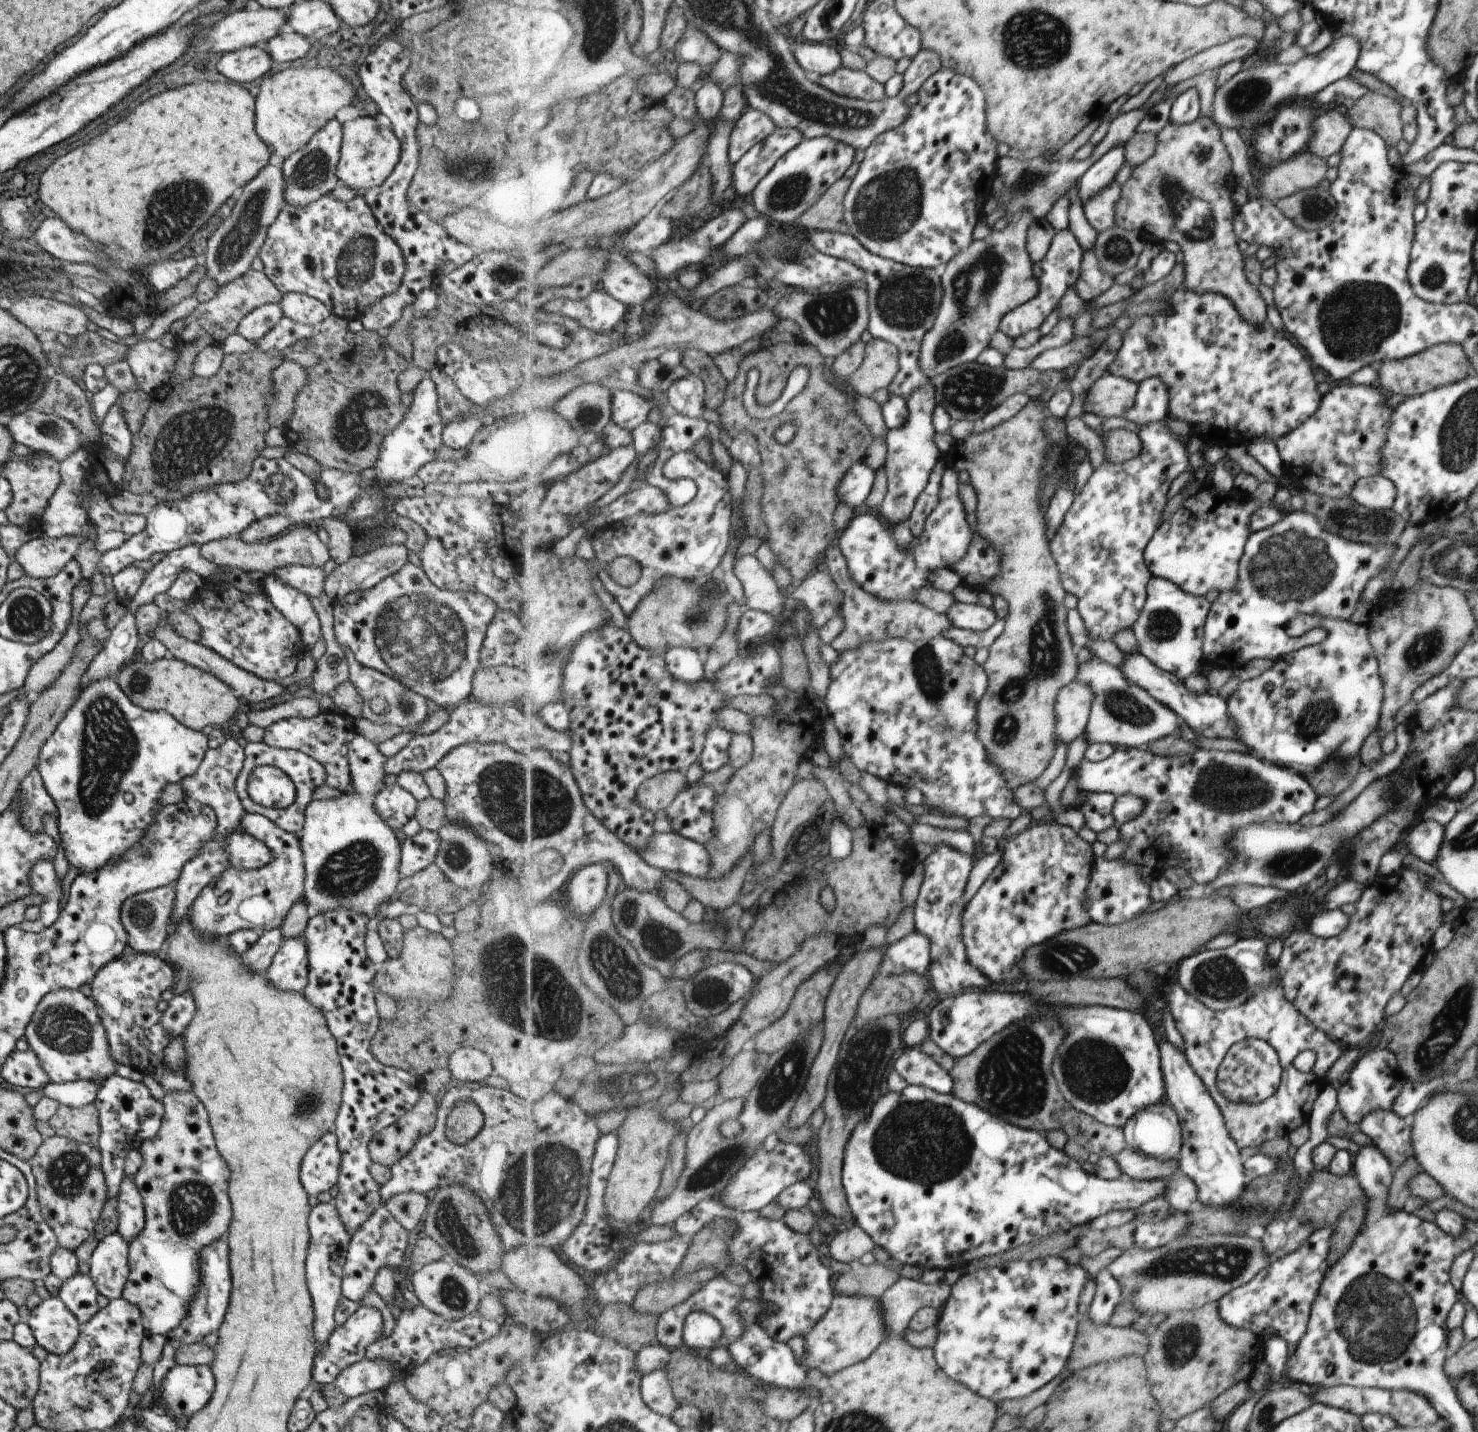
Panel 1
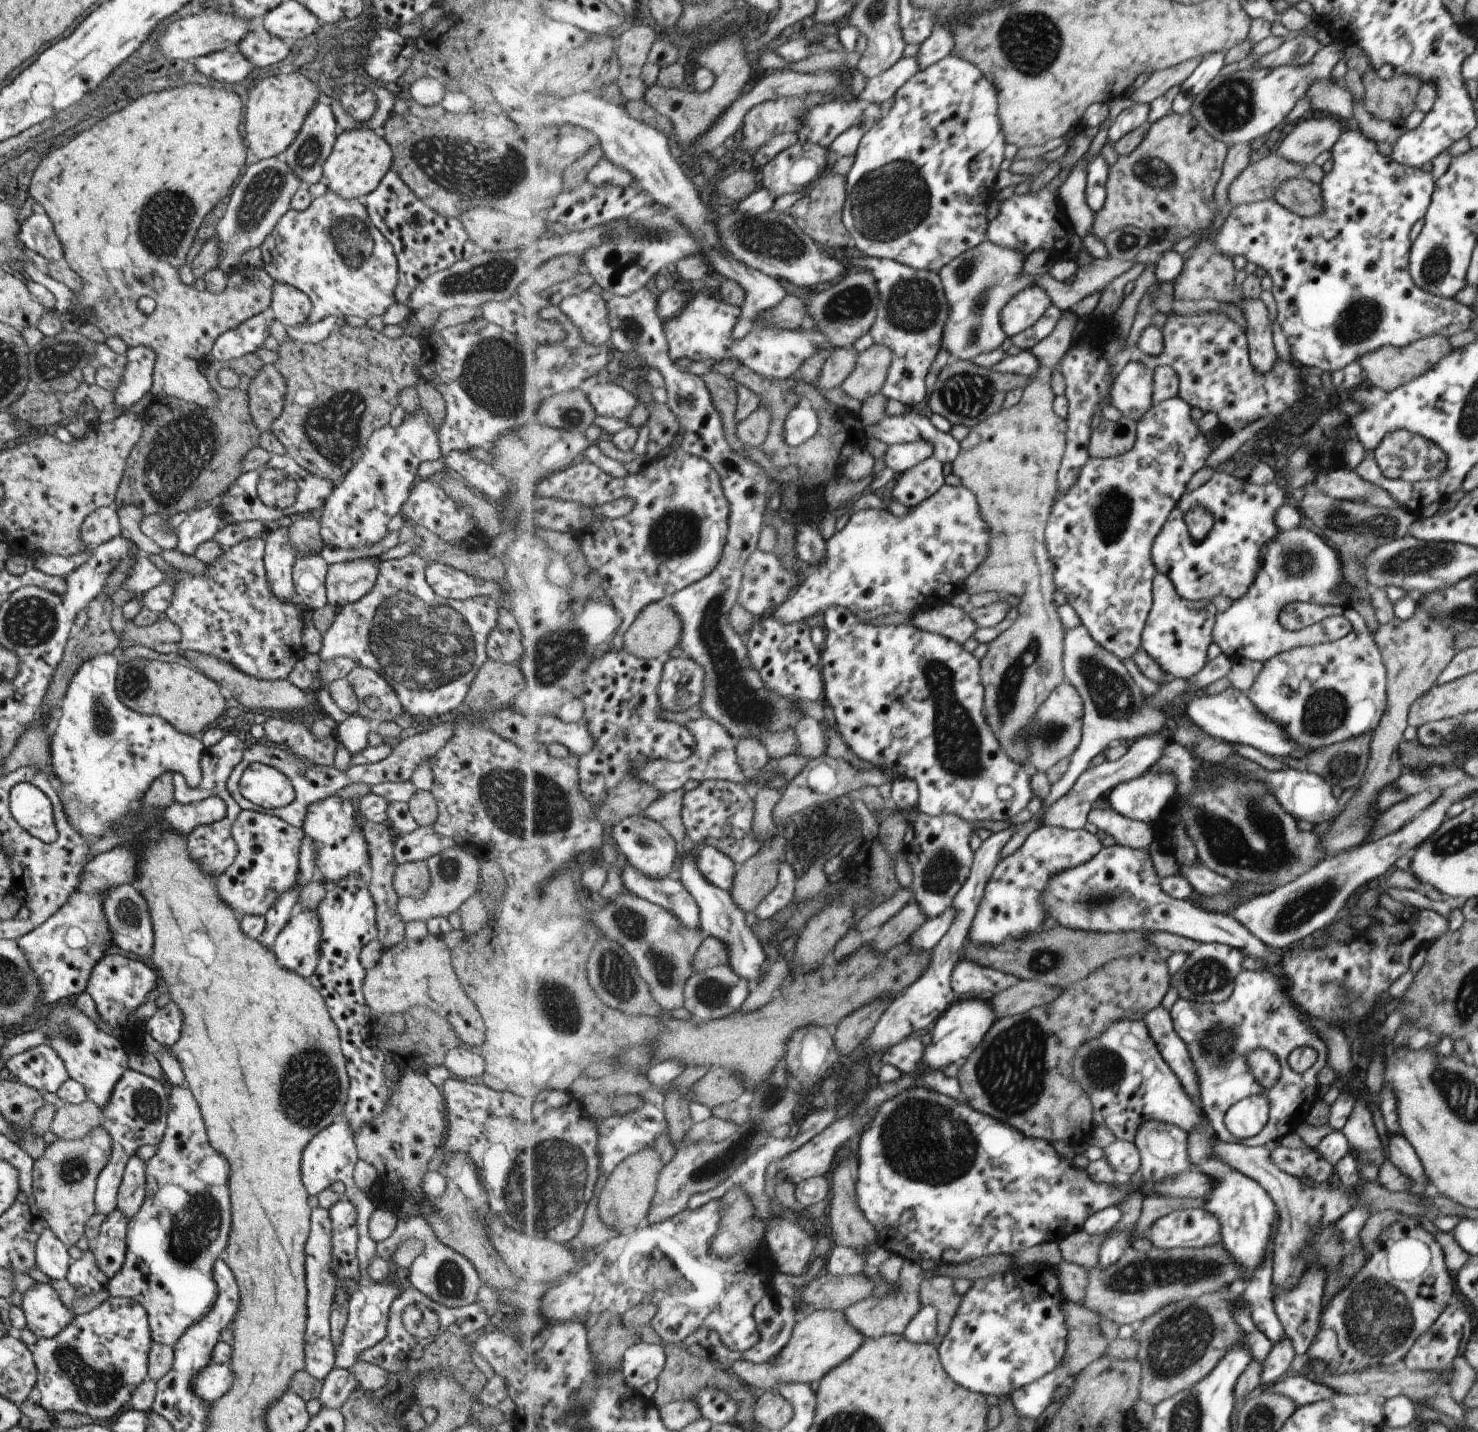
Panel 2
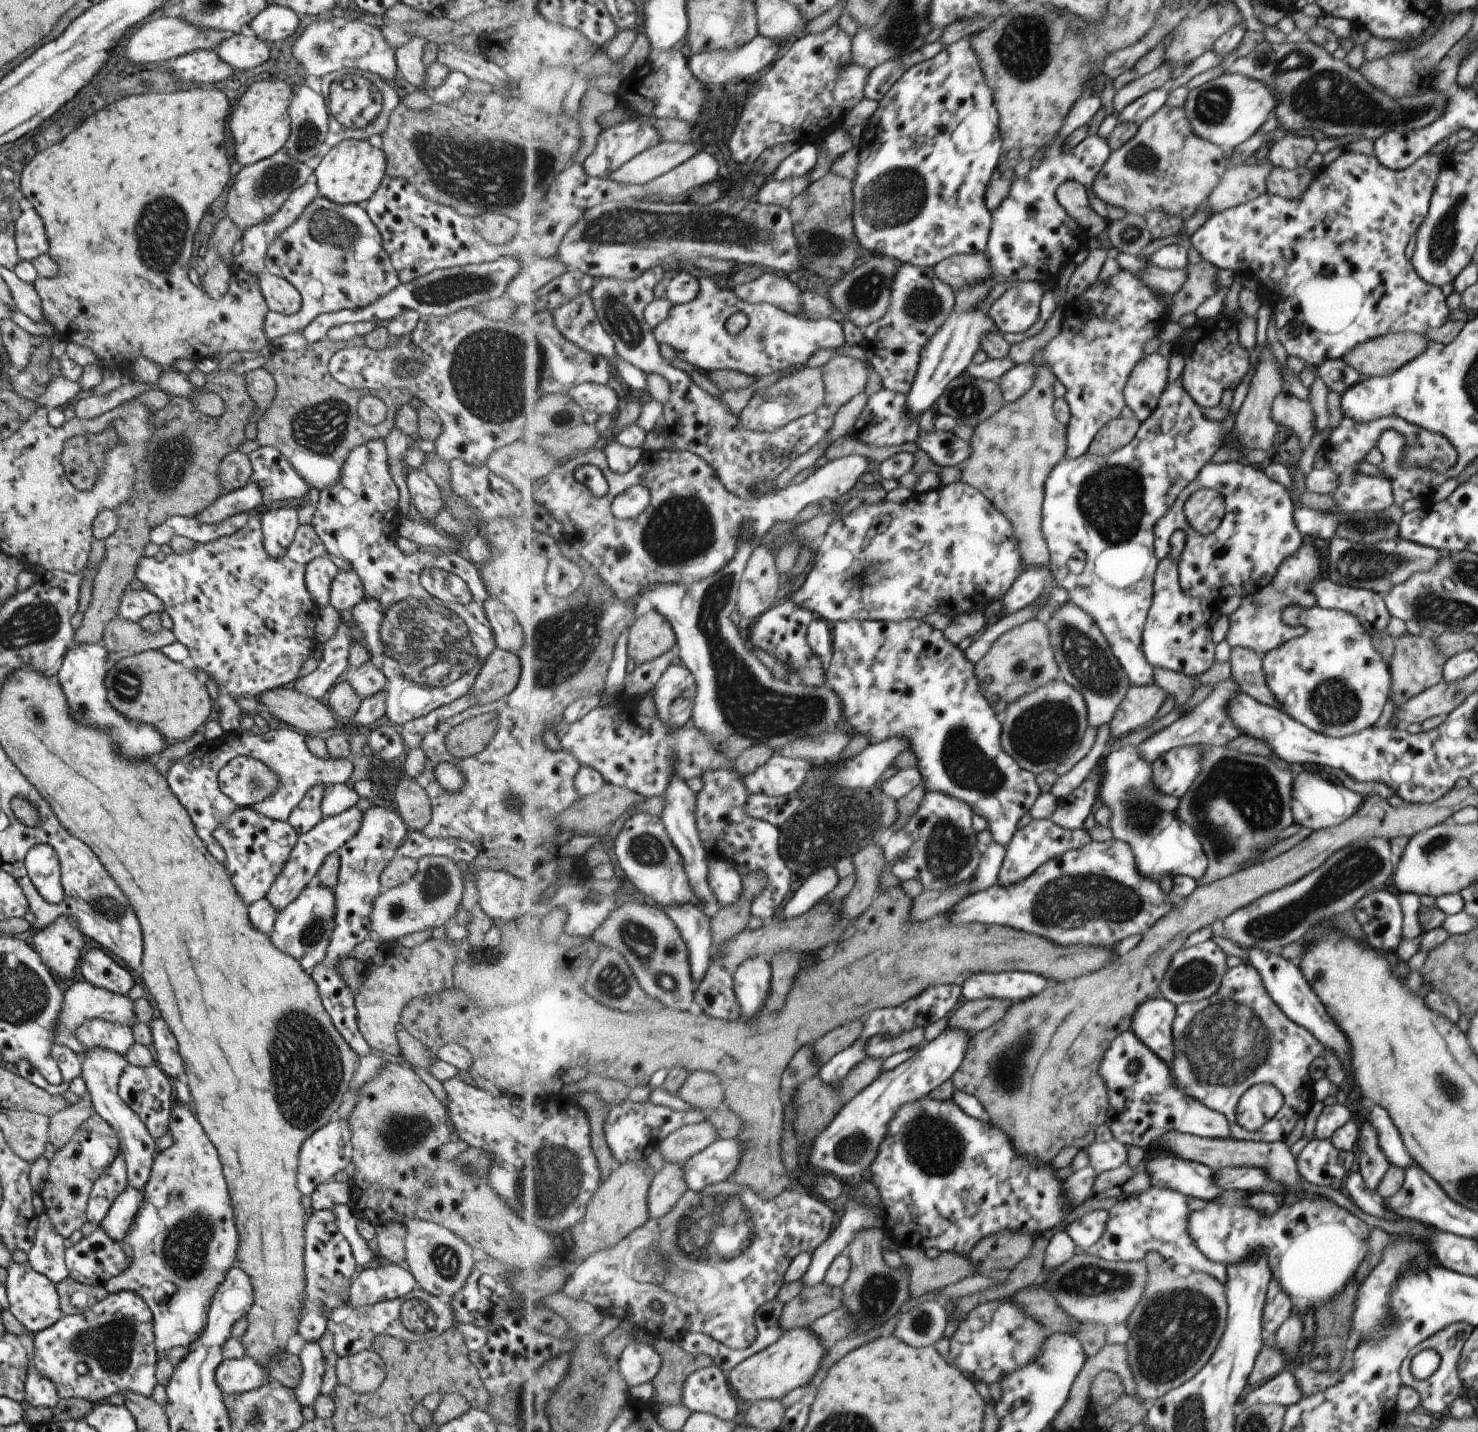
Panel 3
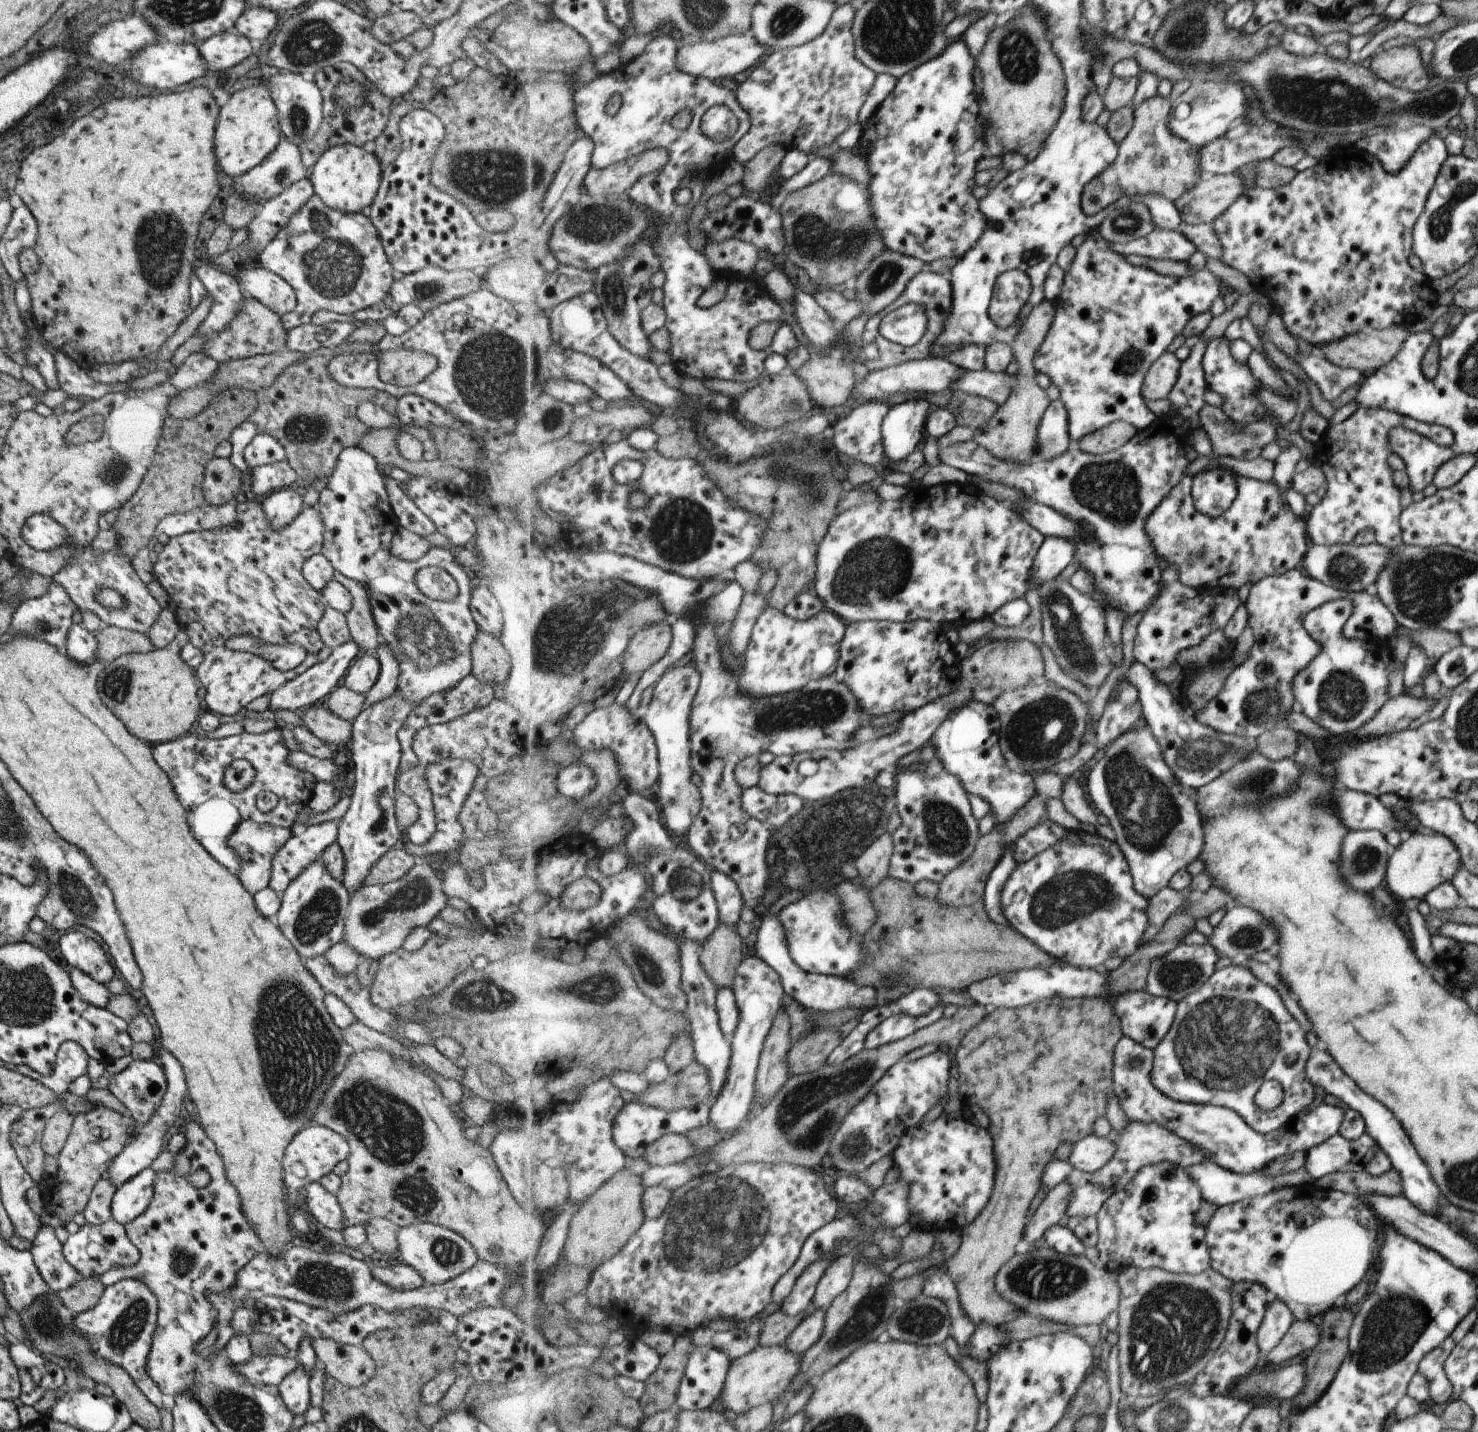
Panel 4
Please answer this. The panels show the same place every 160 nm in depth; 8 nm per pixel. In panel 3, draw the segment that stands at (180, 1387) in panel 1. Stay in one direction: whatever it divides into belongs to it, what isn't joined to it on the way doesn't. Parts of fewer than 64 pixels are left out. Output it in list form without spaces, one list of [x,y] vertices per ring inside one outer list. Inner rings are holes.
[[[247,1356],[224,1359],[213,1374],[213,1380],[223,1395],[240,1394],[258,1388],[268,1382],[268,1377],[268,1370]]]

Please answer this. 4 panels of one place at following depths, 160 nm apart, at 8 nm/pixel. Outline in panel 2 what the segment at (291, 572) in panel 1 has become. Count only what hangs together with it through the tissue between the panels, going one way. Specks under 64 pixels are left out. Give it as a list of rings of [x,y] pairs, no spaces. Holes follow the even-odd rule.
[[[320,555],[301,557],[292,566],[292,583],[300,601],[311,611],[326,604],[325,577],[328,566]]]

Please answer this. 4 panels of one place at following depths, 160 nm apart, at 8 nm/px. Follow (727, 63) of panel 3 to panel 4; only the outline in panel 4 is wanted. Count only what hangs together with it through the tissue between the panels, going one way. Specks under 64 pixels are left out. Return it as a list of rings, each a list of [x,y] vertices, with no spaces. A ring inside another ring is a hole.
[[[752,32],[742,35],[731,35],[713,42],[695,43],[692,45],[681,43],[678,50],[678,67],[698,77],[708,78],[710,81],[719,80],[719,78],[729,78],[737,76],[739,72],[747,72],[749,68],[755,68],[765,59],[764,44],[761,44]]]

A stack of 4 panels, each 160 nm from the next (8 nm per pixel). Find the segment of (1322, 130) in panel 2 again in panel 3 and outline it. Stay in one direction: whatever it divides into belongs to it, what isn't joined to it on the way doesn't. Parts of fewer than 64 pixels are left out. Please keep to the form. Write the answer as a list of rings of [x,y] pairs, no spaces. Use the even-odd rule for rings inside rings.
[[[1287,133],[1269,149],[1268,163],[1272,167],[1295,169],[1305,165],[1307,158],[1315,151],[1315,140],[1307,136]]]

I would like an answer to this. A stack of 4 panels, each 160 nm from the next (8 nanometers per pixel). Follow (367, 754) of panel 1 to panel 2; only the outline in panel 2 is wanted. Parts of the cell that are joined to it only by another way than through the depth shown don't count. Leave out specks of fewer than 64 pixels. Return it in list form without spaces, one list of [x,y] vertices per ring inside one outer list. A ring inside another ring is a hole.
[[[353,714],[337,724],[335,734],[339,744],[343,745],[351,756],[368,746],[366,736],[373,727],[374,724],[365,717]],[[331,795],[312,802],[306,808],[301,830],[314,844],[314,877],[322,880],[328,890],[341,879],[369,871],[368,844],[354,821],[354,809],[349,799]]]

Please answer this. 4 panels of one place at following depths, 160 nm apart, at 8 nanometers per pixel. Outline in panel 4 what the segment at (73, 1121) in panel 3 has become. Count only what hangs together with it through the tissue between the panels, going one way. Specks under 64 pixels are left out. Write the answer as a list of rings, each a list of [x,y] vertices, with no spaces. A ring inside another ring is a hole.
[[[63,1108],[51,1115],[44,1124],[40,1140],[45,1155],[57,1156],[61,1147],[67,1142],[73,1119],[74,1116],[69,1115]]]

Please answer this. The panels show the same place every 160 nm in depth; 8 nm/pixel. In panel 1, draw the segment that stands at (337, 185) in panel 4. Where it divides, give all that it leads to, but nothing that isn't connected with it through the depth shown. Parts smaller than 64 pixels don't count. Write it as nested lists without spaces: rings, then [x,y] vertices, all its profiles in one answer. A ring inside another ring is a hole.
[[[364,115],[345,121],[342,125],[340,155],[336,164],[339,180],[360,194],[380,185],[385,180],[400,157],[400,140],[387,127],[379,128],[375,116]]]

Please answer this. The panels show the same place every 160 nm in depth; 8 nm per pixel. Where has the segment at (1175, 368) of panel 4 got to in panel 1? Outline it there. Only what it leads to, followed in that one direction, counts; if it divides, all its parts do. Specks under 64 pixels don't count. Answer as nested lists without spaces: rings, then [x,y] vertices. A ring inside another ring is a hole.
[[[1108,372],[1088,388],[1084,407],[1086,412],[1104,419],[1124,416],[1131,407],[1134,407],[1139,389],[1140,385],[1136,382]]]

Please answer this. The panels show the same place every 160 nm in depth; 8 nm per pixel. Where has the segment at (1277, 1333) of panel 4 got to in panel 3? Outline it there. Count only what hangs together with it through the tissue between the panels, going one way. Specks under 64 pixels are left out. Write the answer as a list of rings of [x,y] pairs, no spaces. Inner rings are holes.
[[[1277,1282],[1268,1284],[1267,1301],[1263,1310],[1263,1326],[1266,1334],[1273,1334],[1292,1313],[1292,1300]]]

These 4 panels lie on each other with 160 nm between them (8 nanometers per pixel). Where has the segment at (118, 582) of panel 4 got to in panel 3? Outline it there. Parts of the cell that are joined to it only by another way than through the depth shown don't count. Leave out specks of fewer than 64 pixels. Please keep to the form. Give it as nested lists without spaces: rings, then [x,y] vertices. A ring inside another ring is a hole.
[[[126,587],[121,594],[121,598],[119,598],[116,617],[121,618],[121,620],[138,623],[147,614],[158,614],[163,610],[164,605],[161,600],[152,593],[148,593],[146,590],[133,590]]]

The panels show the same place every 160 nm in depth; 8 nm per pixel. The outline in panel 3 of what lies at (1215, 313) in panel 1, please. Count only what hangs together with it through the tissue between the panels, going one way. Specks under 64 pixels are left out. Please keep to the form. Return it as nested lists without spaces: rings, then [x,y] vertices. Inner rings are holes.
[[[1220,314],[1209,320],[1197,320],[1191,328],[1184,330],[1179,344],[1172,344],[1174,354],[1181,353],[1185,358],[1183,386],[1196,406],[1209,408],[1219,405],[1223,390],[1235,389],[1247,374],[1250,353],[1241,348],[1237,337],[1233,322]]]

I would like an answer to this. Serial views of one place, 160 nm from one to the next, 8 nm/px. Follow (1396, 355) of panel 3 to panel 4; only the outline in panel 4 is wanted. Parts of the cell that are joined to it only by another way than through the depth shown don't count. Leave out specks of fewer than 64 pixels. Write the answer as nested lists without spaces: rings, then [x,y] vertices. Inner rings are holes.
[[[1390,326],[1381,330],[1372,330],[1365,334],[1352,334],[1336,343],[1322,345],[1316,352],[1323,354],[1323,356],[1335,366],[1349,367],[1350,369],[1355,369],[1361,371],[1363,374],[1367,374],[1383,368],[1389,361],[1393,360],[1408,338],[1408,334],[1409,330],[1404,326]]]

